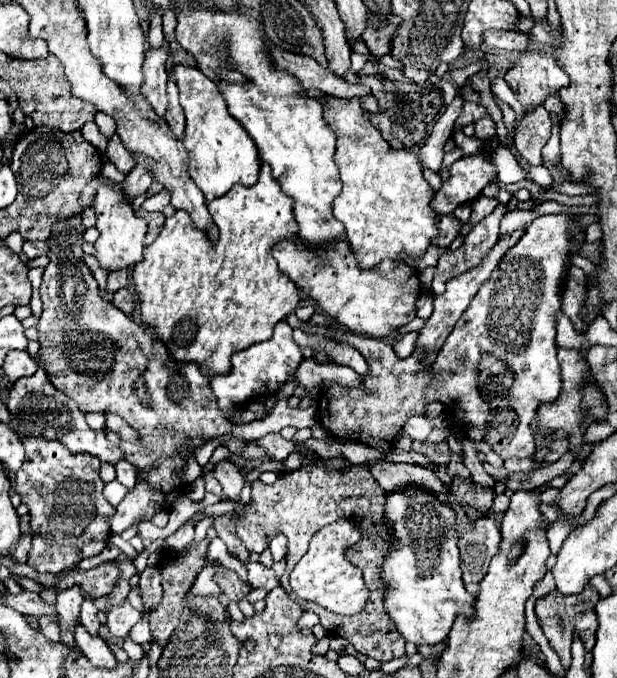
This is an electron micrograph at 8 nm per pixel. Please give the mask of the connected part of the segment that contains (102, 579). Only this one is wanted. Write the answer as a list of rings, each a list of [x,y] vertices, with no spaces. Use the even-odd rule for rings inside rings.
[[[100,564],[92,570],[74,570],[66,576],[58,576],[54,590],[62,592],[62,588],[70,588],[70,584],[78,584],[82,588],[84,598],[100,598],[110,594],[120,570],[114,564]]]

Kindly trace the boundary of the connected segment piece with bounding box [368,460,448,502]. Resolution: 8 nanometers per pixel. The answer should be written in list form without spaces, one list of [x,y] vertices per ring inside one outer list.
[[[374,460],[368,464],[372,476],[388,494],[416,486],[426,492],[434,492],[434,496],[438,496],[442,502],[448,500],[448,488],[438,480],[438,476],[430,468],[412,464],[392,464],[386,460]]]

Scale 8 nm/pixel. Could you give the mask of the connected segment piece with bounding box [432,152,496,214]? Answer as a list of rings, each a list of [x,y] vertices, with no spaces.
[[[478,152],[468,158],[460,158],[452,164],[450,178],[432,198],[436,214],[452,214],[456,206],[478,198],[482,188],[496,176],[496,166],[488,152]]]

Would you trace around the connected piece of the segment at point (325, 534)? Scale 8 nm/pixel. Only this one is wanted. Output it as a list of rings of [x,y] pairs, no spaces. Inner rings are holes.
[[[338,520],[334,524],[320,528],[312,538],[308,552],[302,556],[302,560],[290,574],[290,584],[294,594],[300,600],[314,602],[340,616],[352,616],[362,612],[362,608],[366,608],[370,592],[364,584],[362,570],[344,556],[346,548],[354,546],[358,540],[360,540],[360,528],[356,528],[356,524],[350,520]]]

